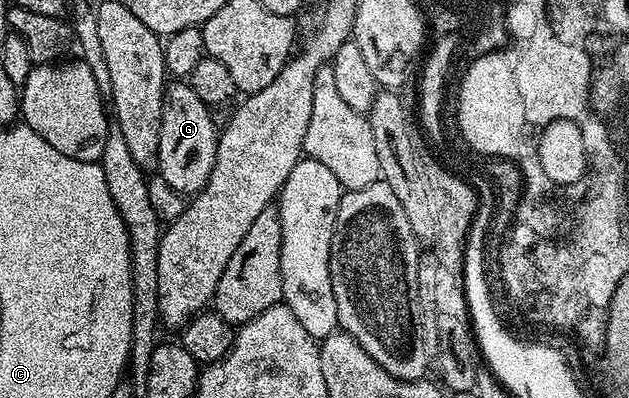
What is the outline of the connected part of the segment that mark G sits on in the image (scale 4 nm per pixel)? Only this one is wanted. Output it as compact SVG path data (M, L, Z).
M173 81L165 88L163 97L163 113L161 114L161 124L159 125L159 153L157 154L156 174L167 185L171 185L183 197L192 197L207 185L207 177L211 177L211 169L215 165L217 156L217 137L219 134L218 124L213 124L214 112L203 101L199 101L199 96L195 94L195 89L189 87L188 82Z

